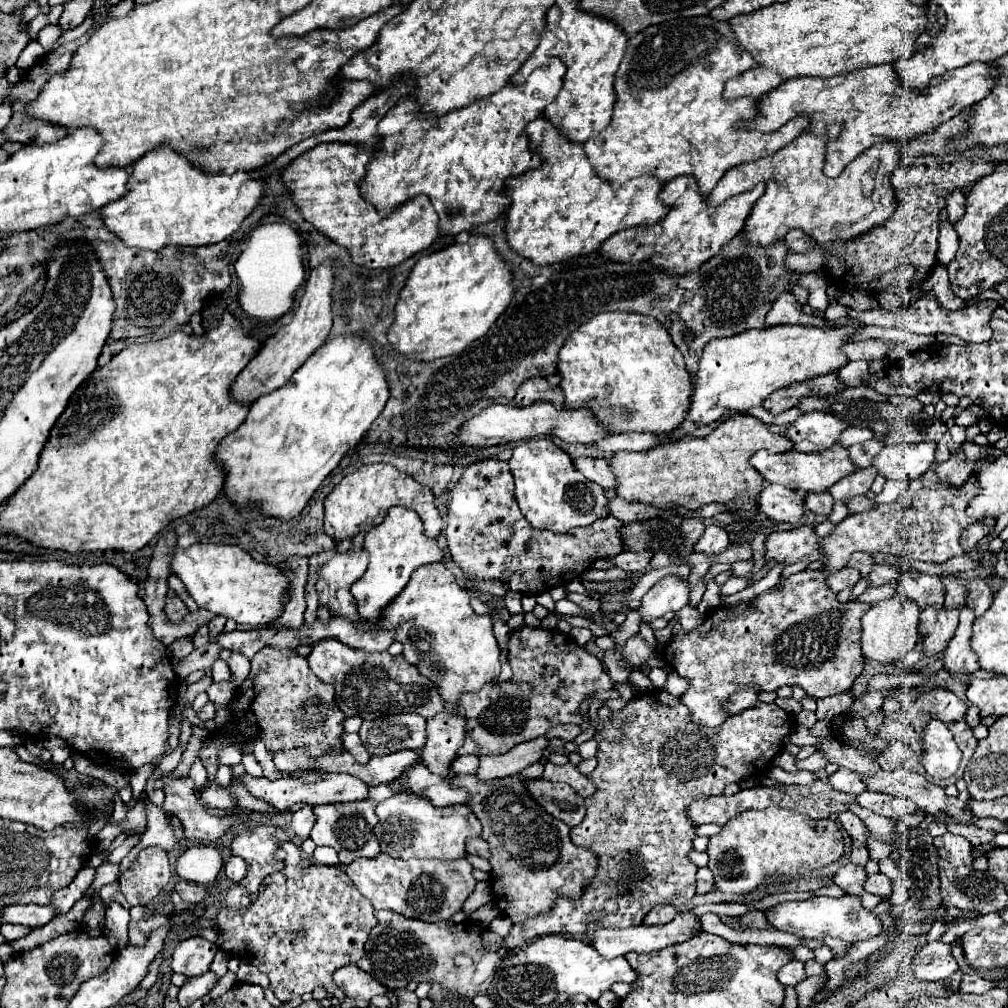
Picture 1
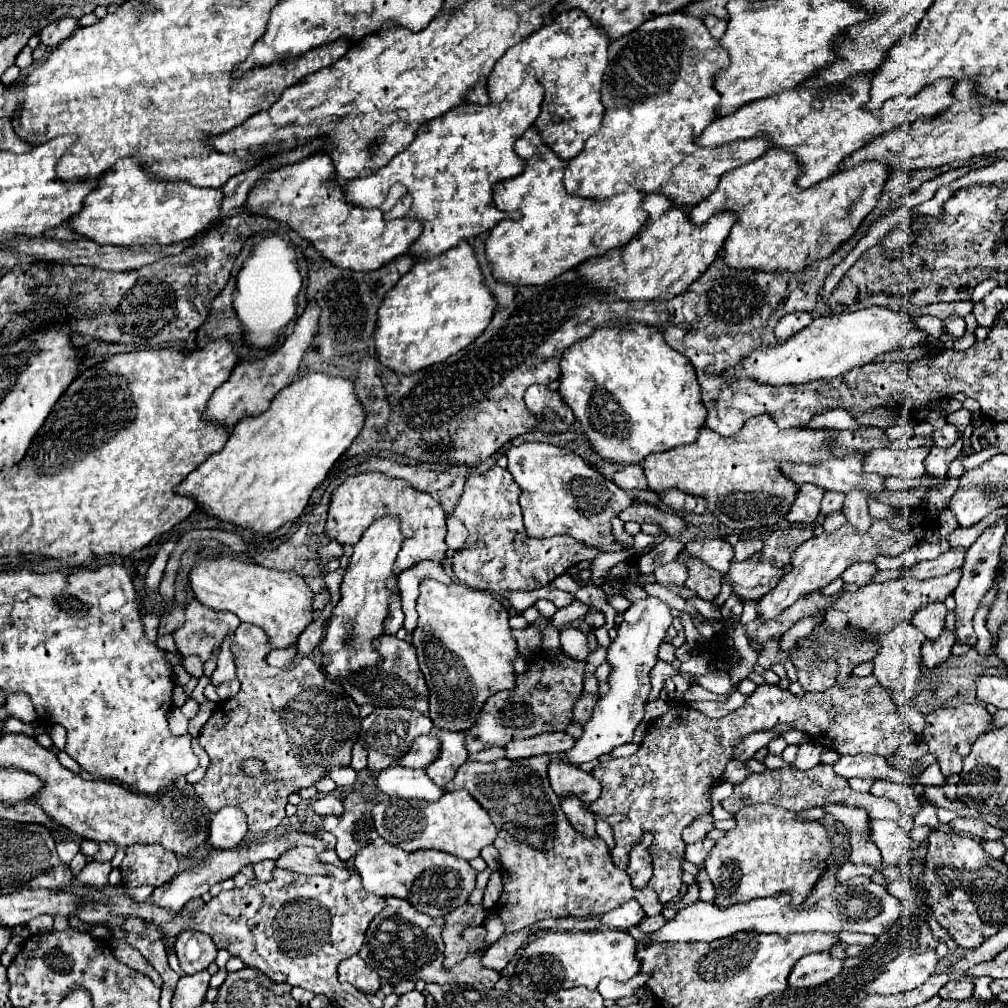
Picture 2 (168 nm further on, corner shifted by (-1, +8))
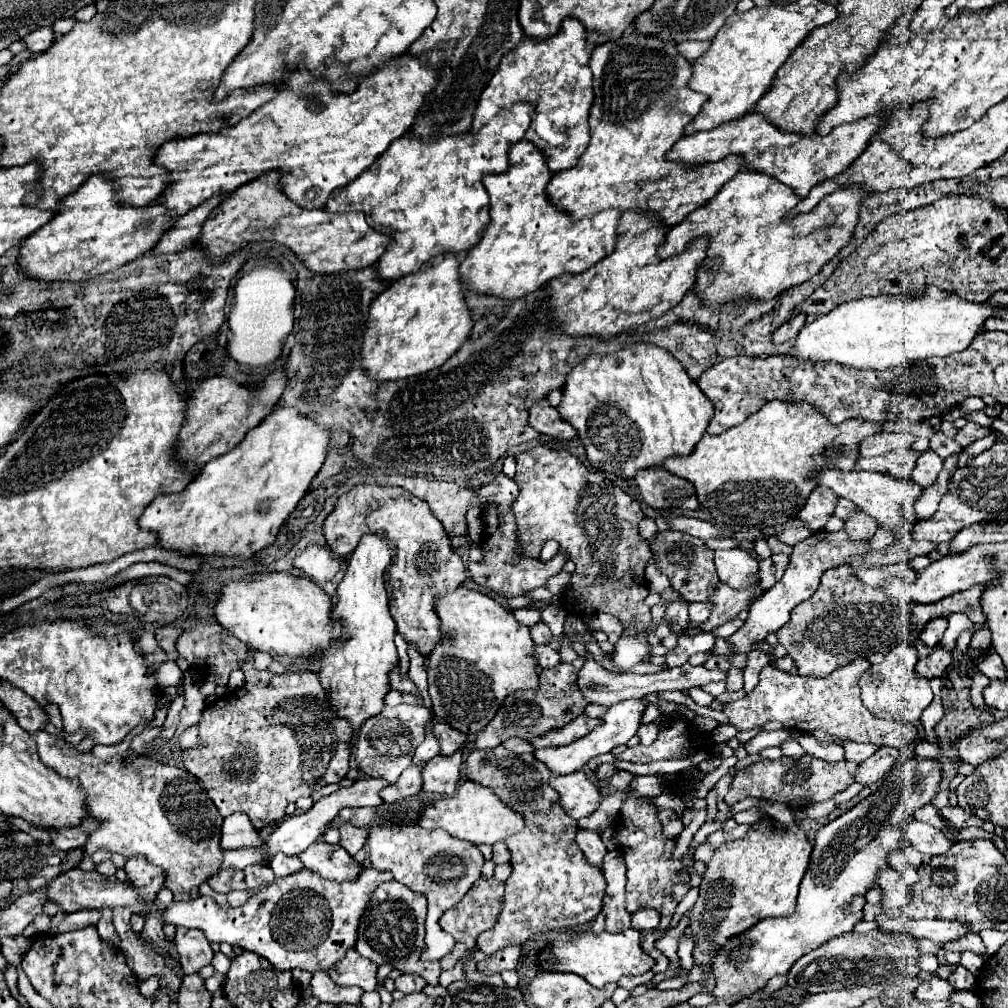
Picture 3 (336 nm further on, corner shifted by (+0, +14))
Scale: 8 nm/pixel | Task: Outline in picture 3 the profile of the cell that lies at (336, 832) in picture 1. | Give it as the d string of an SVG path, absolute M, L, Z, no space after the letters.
M342 822L342 826L340 826L340 842L338 842L338 844L340 844L348 854L354 856L360 848L364 848L366 836L368 836L366 830L360 830L360 828L354 828L352 824Z

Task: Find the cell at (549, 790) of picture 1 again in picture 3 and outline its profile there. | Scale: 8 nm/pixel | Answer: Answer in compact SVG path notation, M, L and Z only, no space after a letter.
M578 832L576 836L576 844L580 846L584 858L602 870L602 864L604 864L604 856L606 856L606 846L604 842L600 840L600 836L596 832Z

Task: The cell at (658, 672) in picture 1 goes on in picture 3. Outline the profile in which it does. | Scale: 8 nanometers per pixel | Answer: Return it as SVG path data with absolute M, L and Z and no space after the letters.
M692 687L688 689L687 692L695 703L700 706L709 706L715 699L712 695L703 691L699 687Z

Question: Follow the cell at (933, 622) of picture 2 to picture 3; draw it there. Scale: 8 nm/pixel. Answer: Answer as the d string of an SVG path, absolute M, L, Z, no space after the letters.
M934 620L934 624L930 624L930 628L926 628L926 632L922 632L922 636L920 636L922 642L924 642L928 648L934 648L934 646L940 642L946 626L948 626L946 620Z

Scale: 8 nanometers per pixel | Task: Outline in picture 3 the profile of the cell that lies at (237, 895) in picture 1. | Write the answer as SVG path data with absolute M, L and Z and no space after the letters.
M278 852L274 858L272 858L272 870L278 878L284 878L284 876L292 876L296 872L300 872L300 868L304 868L304 864L300 862L298 856L288 856L288 854L282 854Z

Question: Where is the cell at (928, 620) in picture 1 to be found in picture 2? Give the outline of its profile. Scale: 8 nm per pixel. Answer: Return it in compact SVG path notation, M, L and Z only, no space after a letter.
M947 628L941 632L941 636L937 640L925 640L925 644L921 646L923 664L927 668L935 668L937 664L945 662L951 654L953 644L955 644L955 636Z

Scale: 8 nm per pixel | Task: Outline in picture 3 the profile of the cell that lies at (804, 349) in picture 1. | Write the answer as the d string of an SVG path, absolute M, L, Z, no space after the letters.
M928 286L912 298L904 294L858 298L836 306L832 312L818 316L810 324L804 324L792 356L870 370L886 370L928 356L950 356L954 352L964 352L972 340L984 332L984 322L994 318L1000 308L1004 306L968 302L934 286Z

